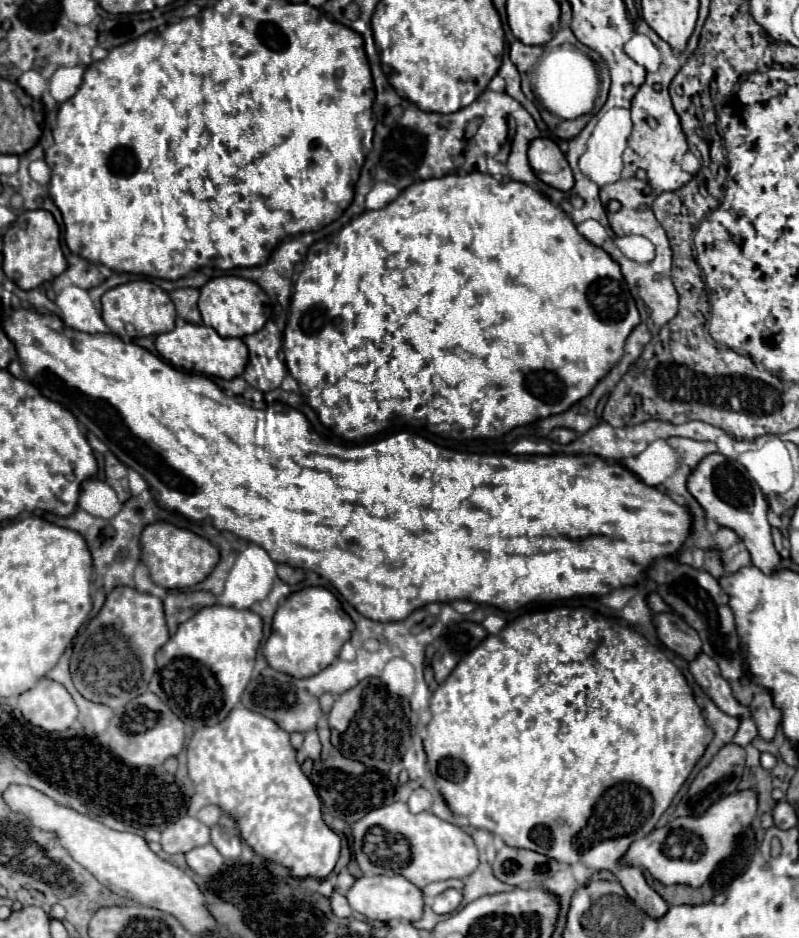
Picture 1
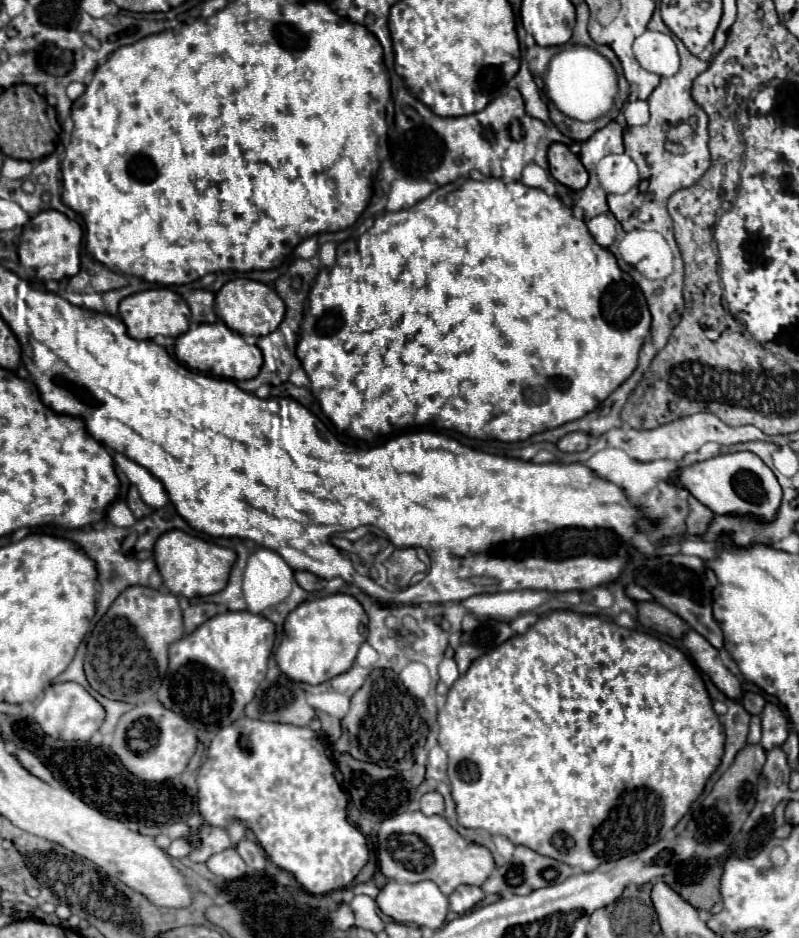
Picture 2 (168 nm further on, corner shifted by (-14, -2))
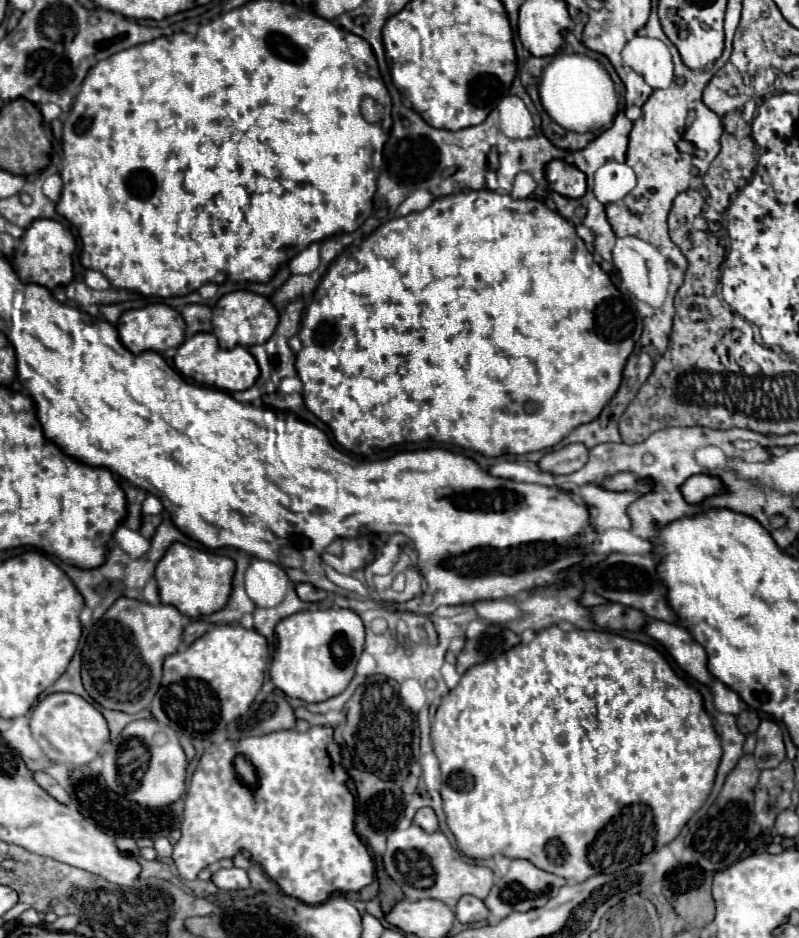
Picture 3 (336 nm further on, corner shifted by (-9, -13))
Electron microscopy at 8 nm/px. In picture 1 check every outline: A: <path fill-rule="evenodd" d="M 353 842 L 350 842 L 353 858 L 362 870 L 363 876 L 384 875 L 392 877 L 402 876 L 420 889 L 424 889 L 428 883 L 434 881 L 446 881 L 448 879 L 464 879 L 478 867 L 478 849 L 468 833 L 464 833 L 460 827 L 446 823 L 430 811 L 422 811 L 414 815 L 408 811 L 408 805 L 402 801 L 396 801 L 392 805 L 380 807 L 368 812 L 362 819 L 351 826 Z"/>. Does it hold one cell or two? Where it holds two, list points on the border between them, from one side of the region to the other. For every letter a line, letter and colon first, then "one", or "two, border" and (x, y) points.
A: one

